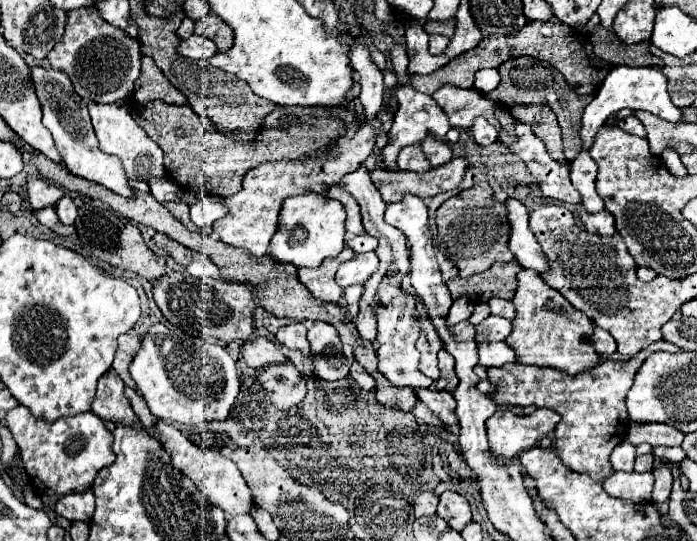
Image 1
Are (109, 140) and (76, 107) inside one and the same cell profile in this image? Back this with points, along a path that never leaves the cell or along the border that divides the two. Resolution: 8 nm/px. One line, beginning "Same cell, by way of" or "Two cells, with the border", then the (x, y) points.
Two cells, with the border (88, 102), (87, 107), (100, 148), (106, 154), (120, 158), (123, 162), (125, 173), (127, 173), (131, 181)

